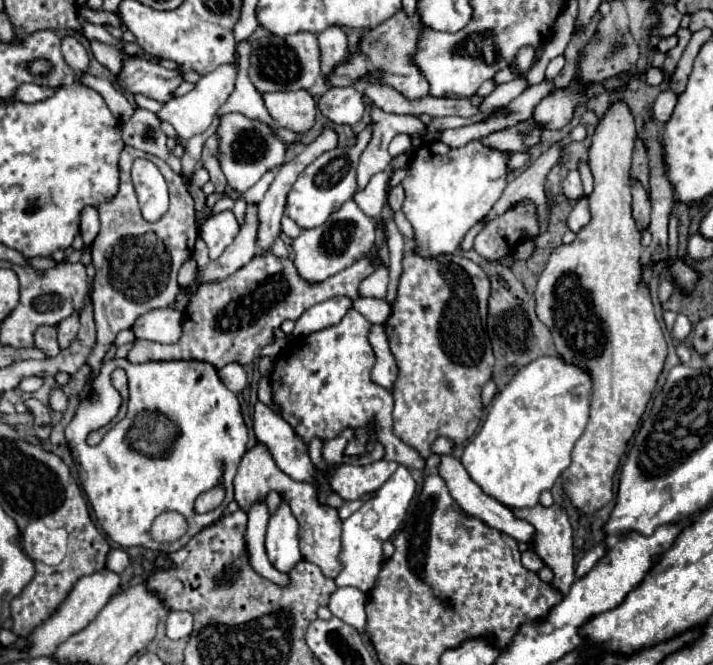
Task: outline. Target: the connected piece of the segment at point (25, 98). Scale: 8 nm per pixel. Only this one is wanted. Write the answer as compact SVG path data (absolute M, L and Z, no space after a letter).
M23 83L17 87L15 95L11 97L13 101L23 101L23 103L37 103L37 101L45 101L51 95L55 95L55 87L47 87L47 85L35 85L35 83Z

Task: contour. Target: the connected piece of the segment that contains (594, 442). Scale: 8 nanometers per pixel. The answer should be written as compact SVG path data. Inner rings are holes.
M615 101L599 119L589 147L589 167L595 179L593 193L587 197L591 221L577 233L573 243L553 249L535 289L537 315L549 327L559 355L567 363L575 363L593 375L591 417L585 433L575 443L571 465L561 475L565 495L581 513L595 513L613 499L613 475L619 467L621 455L625 453L627 441L633 437L639 419L645 413L651 391L657 385L657 377L667 357L667 343L655 319L649 289L645 287L641 275L641 233L631 215L629 169L635 139L635 121L627 103Z

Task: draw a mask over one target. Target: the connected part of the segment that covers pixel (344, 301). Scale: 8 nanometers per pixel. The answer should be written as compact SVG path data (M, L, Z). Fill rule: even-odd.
M339 297L339 299L329 299L329 301L323 301L323 303L317 303L315 307L307 309L297 319L293 335L295 337L303 337L303 335L311 335L315 331L327 329L331 325L337 325L343 319L343 315L347 313L347 309L351 309L351 299L347 299L347 297Z

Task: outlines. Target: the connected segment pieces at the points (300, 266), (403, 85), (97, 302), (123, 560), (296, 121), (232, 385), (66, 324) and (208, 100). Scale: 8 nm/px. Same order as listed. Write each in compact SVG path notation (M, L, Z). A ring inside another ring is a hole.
M349 199L321 227L305 229L293 241L293 249L295 249L293 263L299 271L299 275L303 275L303 279L307 279L309 283L319 283L319 281L343 271L351 263L355 263L361 255L369 253L373 249L373 245L375 245L375 221L357 207L355 199Z
M401 9L387 21L379 23L375 29L365 31L357 51L347 55L347 59L341 65L337 65L329 75L325 75L327 83L331 87L351 87L351 85L365 83L369 77L375 77L381 83L397 89L409 101L417 101L417 99L429 95L427 79L421 75L419 67L411 61L417 51L417 41L421 37L421 29L423 29L423 23L421 23L419 11L415 11L413 15L407 15Z
M125 147L119 157L119 169L121 169L121 185L119 193L109 201L99 205L99 219L101 229L91 243L91 255L95 265L95 279L93 279L93 307L95 307L95 327L97 327L97 341L87 357L87 365L91 367L89 381L93 381L103 365L103 357L113 345L113 339L119 331L131 329L137 317L151 309L163 309L171 307L175 303L175 297L179 293L177 283L177 271L179 267L191 259L193 247L197 241L197 225L195 225L195 203L193 197L183 181L181 175L177 175L165 161L161 161L155 155L137 151L133 147ZM137 159L149 159L157 163L163 177L169 185L171 205L163 219L149 223L141 217L137 195L131 183L131 163ZM151 261L153 261L153 277L151 277Z
M111 549L109 555L107 555L105 567L109 571L113 571L113 573L123 573L123 569L127 567L127 563L129 563L129 557L127 557L127 553L123 549Z
M291 91L291 93L267 93L263 95L265 107L271 117L295 133L307 133L317 115L317 103L309 91Z
M229 363L227 367L219 369L219 379L225 383L227 389L233 393L241 393L247 385L247 375L239 363Z
M73 311L67 319L63 319L63 321L59 323L59 337L57 337L57 339L59 339L61 349L67 347L67 345L75 339L77 331L79 331L79 315L77 315L77 311Z
M235 53L235 63L231 63L231 65L219 65L215 71L203 75L203 77L201 77L201 79L203 79L203 85L195 85L195 89L189 91L187 95L175 97L175 99L171 99L169 103L165 103L163 109L157 113L159 119L169 121L169 123L175 127L177 135L179 135L181 139L185 139L185 141L191 139L191 137L195 137L195 135L205 133L205 131L209 129L209 125L213 123L219 107L221 107L221 105L227 101L227 97L233 93L237 73L239 73L239 53Z

